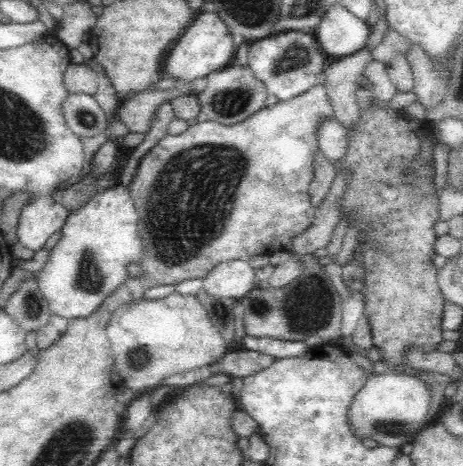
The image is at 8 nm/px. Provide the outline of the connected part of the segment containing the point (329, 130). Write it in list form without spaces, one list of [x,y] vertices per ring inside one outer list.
[[[336,118],[323,120],[318,129],[319,150],[324,154],[324,157],[333,164],[340,161],[346,153],[346,145],[348,145],[348,128],[344,127]]]

